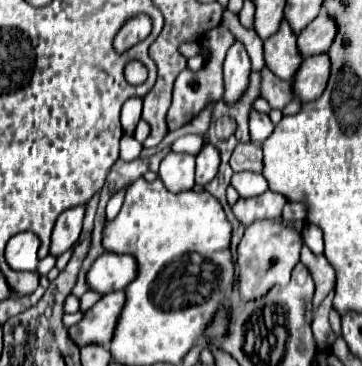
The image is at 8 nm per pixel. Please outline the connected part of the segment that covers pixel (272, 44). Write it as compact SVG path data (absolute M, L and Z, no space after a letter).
M286 20L274 36L264 40L264 62L278 78L286 82L292 82L296 68L300 68L300 64L304 62L296 48L296 36Z

